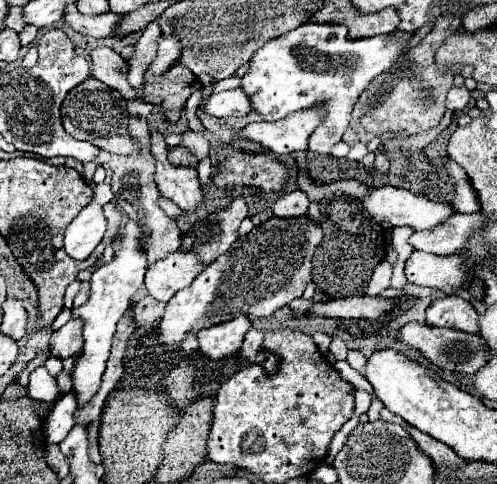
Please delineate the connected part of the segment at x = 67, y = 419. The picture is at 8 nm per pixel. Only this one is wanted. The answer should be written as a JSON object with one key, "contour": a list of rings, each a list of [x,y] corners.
{"contour":[[[72,393],[62,395],[54,403],[54,407],[52,407],[50,415],[44,419],[44,427],[42,427],[48,443],[58,445],[70,433],[70,429],[74,427],[74,411],[76,411],[76,399]]]}

